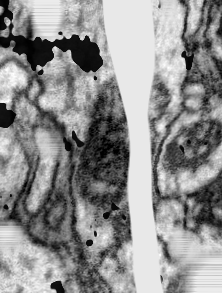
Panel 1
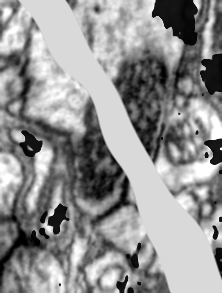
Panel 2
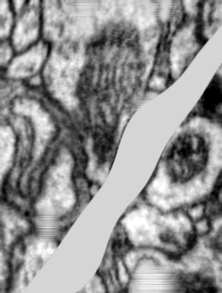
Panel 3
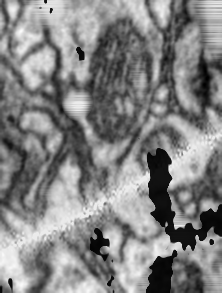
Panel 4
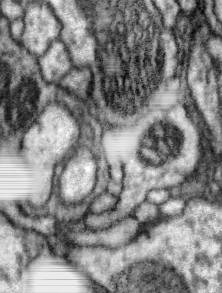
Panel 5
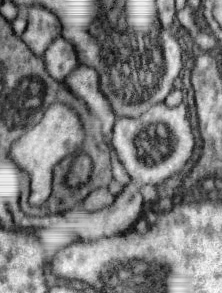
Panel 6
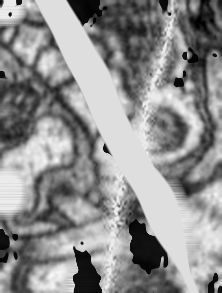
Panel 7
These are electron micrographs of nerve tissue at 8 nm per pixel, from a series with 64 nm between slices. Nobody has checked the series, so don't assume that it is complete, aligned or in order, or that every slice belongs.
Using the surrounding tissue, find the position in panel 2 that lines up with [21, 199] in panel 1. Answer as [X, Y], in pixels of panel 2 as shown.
[24, 203]

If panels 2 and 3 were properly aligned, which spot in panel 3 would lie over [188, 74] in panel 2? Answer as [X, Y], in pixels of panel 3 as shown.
[162, 73]

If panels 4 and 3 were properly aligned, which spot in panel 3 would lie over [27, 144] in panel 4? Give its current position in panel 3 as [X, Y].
[14, 127]

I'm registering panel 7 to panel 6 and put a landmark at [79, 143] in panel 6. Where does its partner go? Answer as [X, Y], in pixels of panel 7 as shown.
[64, 156]

